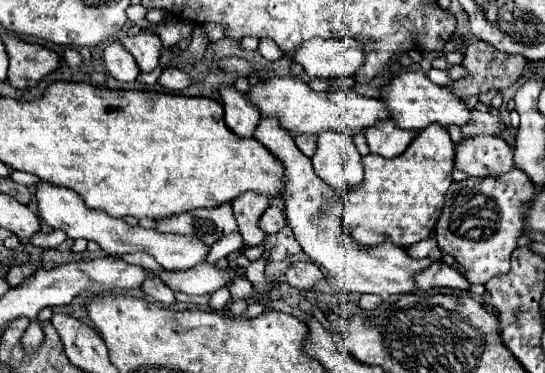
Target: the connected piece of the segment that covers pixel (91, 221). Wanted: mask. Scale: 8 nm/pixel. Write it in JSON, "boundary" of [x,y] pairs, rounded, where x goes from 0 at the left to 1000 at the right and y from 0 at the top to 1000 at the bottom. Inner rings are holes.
{"boundary":[[[73,483],[66,493],[62,515],[66,547],[70,547],[70,574],[81,601],[88,601],[99,617],[117,617],[128,638],[158,638],[172,643],[183,654],[183,665],[198,681],[231,681],[231,676],[268,676],[283,686],[283,697],[301,713],[305,724],[345,724],[360,708],[367,708],[378,681],[382,660],[367,649],[356,633],[330,633],[330,627],[294,627],[286,617],[268,617],[261,606],[235,606],[224,584],[202,584],[191,579],[191,568],[169,568],[165,558],[154,552],[154,536],[139,525],[125,504],[110,504],[103,493],[92,493],[84,483]]]}

